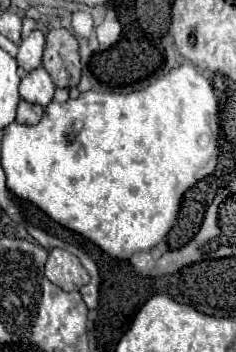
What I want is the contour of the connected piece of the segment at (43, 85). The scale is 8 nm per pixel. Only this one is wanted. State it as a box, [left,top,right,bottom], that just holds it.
[19,66,55,106]

